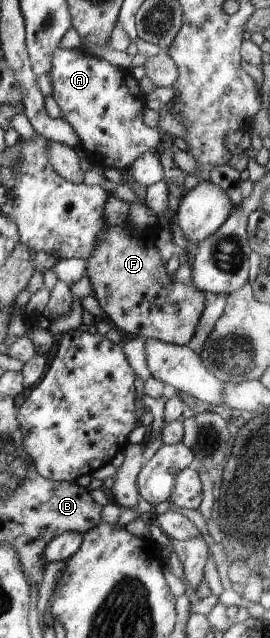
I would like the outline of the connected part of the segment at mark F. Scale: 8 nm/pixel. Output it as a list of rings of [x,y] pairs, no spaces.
[[[111,193],[103,206],[106,228],[97,236],[93,253],[85,261],[85,273],[90,279],[93,294],[96,296],[105,318],[114,328],[117,336],[135,335],[144,339],[164,341],[185,346],[193,337],[197,322],[205,305],[205,292],[195,286],[175,279],[172,271],[161,260],[159,251],[153,245],[155,235],[147,240],[146,230],[137,229],[130,222],[130,205]]]

